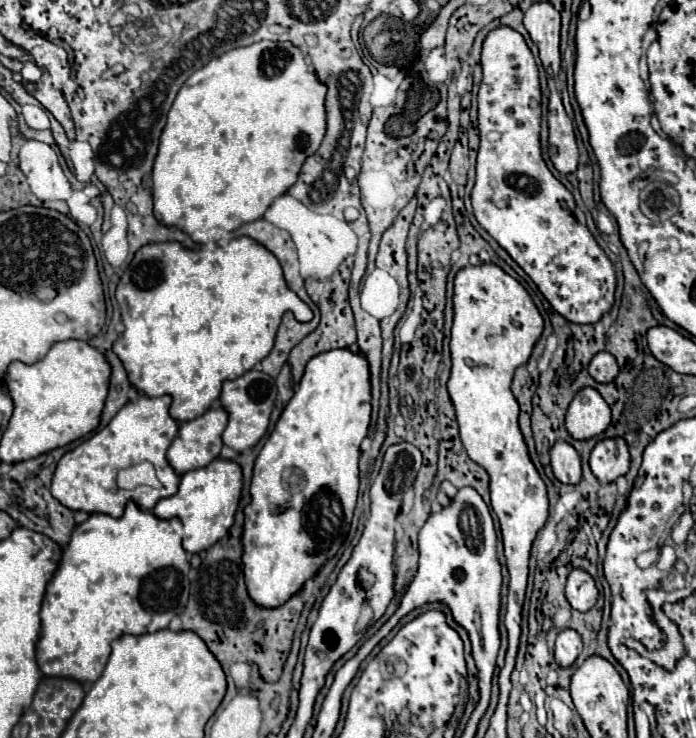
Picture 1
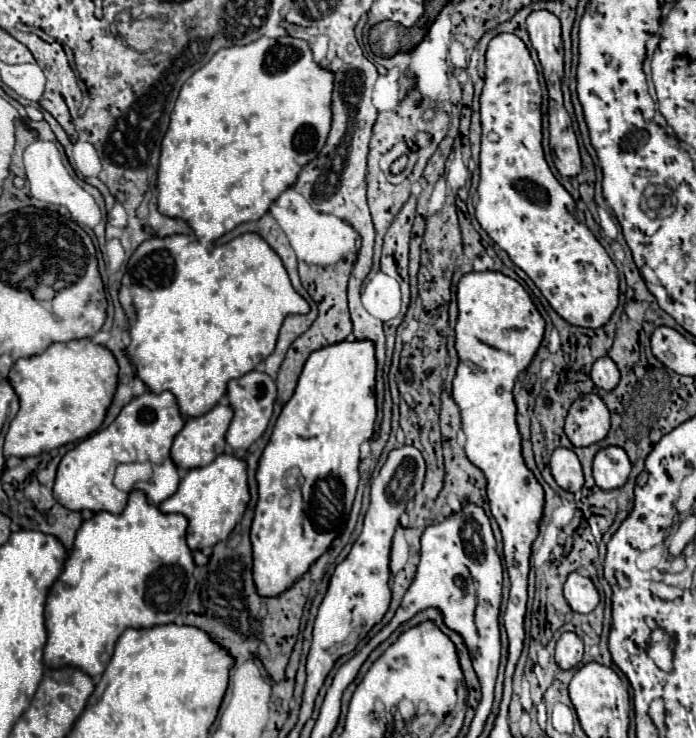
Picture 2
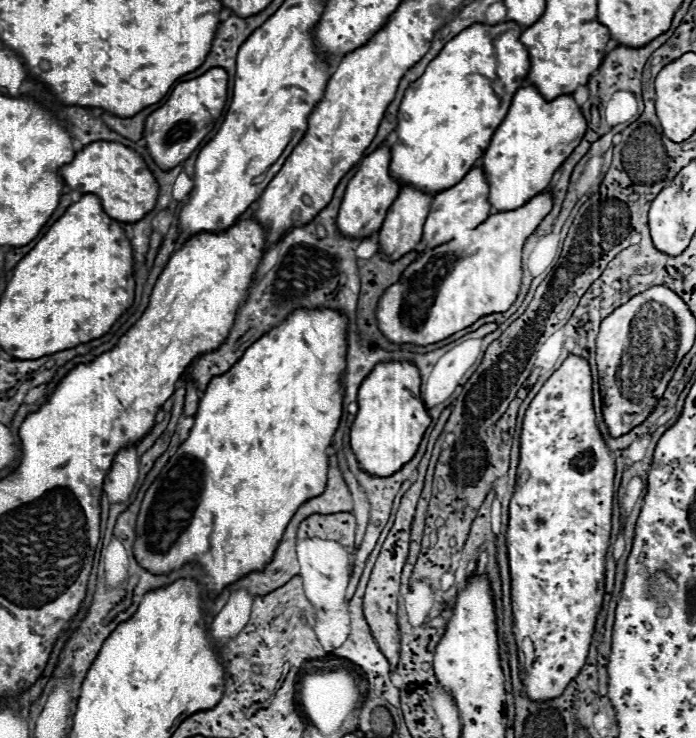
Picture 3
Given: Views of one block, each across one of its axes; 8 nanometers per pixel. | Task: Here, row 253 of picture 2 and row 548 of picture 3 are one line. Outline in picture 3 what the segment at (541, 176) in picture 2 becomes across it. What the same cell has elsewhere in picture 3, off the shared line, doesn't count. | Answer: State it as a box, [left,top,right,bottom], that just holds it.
[508,356,614,702]

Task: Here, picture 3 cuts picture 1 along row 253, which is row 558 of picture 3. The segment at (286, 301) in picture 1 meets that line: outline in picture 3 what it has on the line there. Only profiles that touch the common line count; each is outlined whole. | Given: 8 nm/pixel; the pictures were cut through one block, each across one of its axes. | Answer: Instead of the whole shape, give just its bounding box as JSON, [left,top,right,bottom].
[134,308,348,598]

